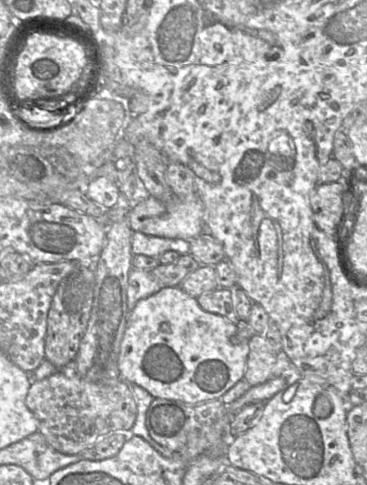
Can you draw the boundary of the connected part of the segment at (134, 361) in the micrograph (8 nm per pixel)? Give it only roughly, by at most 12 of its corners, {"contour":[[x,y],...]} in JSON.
{"contour":[[180,286],[139,300],[118,369],[200,404],[244,378],[248,340]]}

